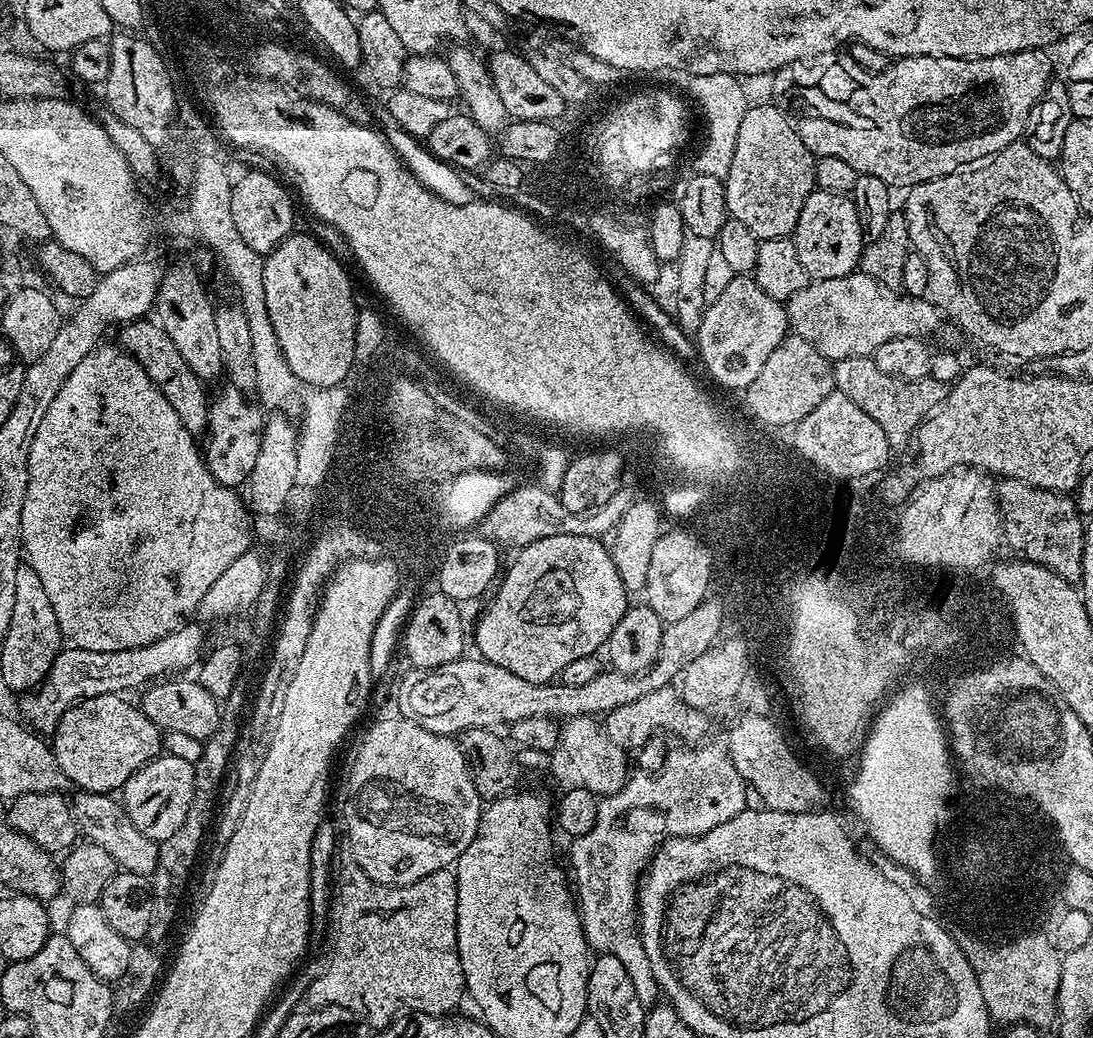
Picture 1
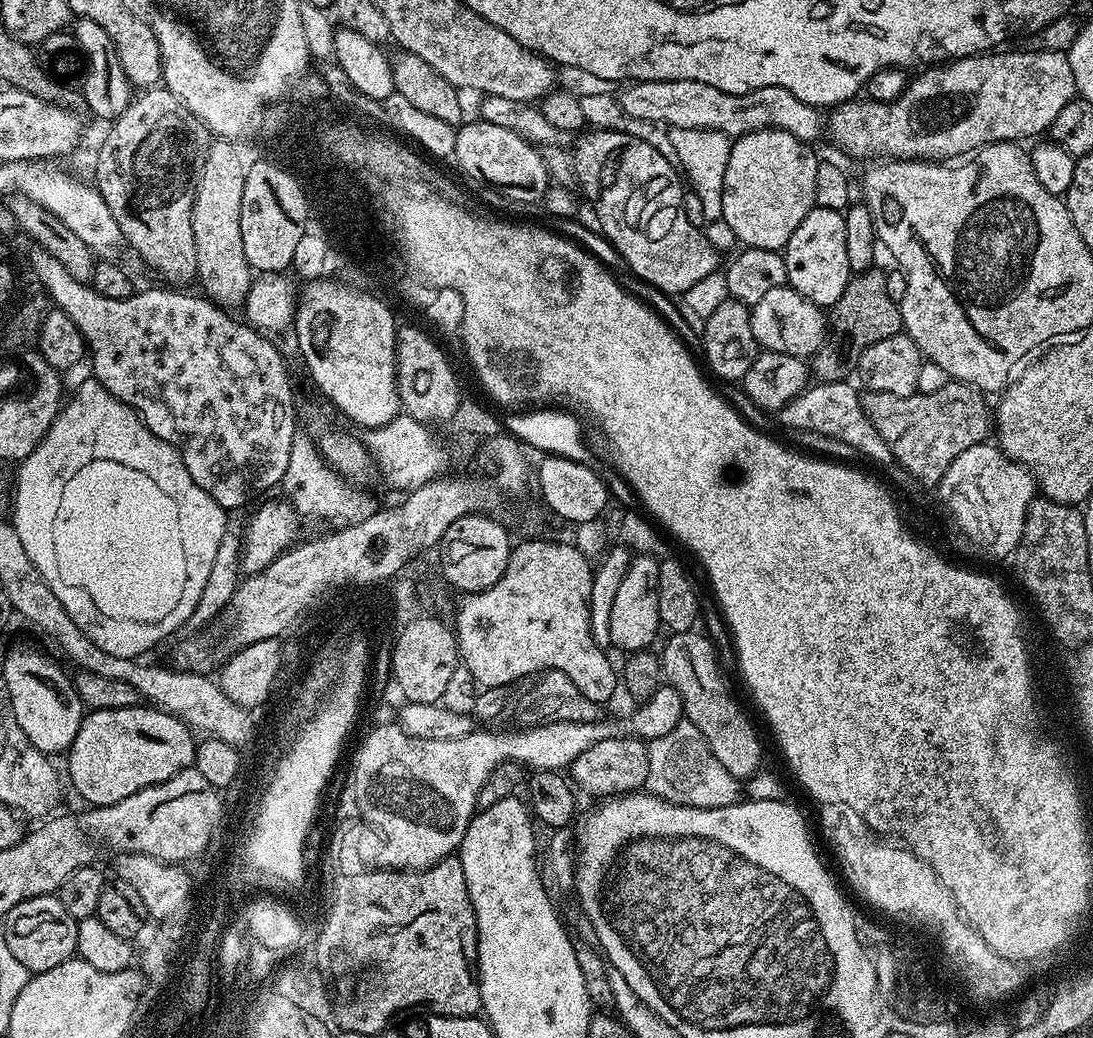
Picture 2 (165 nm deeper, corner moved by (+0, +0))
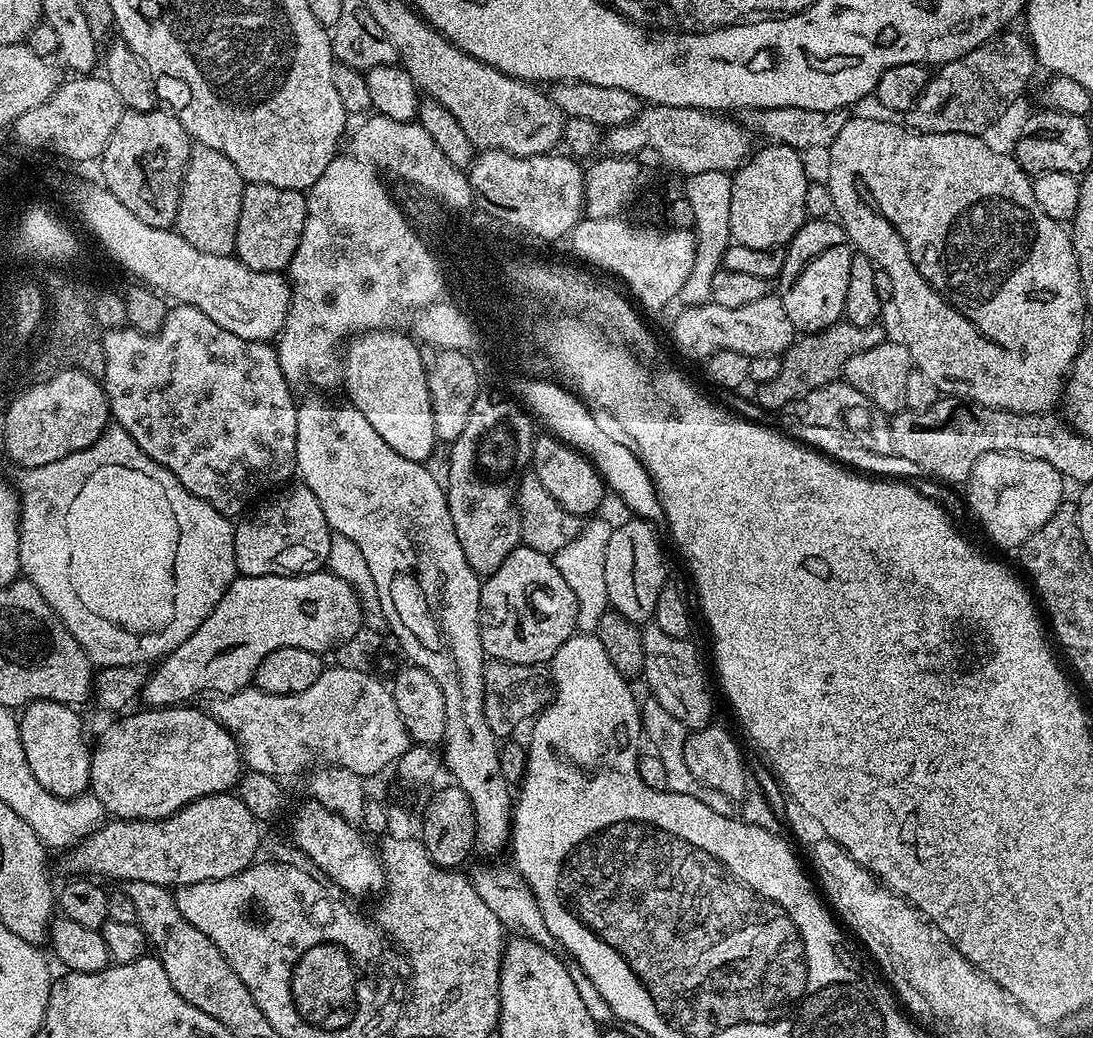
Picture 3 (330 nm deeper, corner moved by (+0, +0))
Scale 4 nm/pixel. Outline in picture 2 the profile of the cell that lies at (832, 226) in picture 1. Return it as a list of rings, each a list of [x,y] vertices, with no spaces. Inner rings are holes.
[[[812,208],[782,250],[786,262],[787,287],[792,288],[802,298],[814,302],[822,310],[831,309],[842,298],[848,281],[853,275],[850,261],[846,258],[846,222],[844,212]]]

